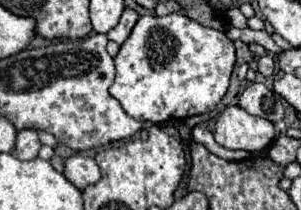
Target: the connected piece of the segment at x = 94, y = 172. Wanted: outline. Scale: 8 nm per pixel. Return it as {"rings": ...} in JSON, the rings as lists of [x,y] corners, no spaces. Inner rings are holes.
{"rings":[[[68,156],[64,160],[64,176],[76,186],[86,188],[88,184],[94,184],[100,180],[100,168],[94,162],[94,158],[84,156]]]}

